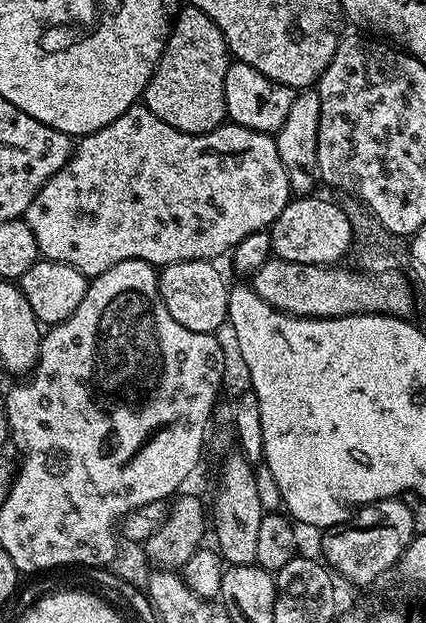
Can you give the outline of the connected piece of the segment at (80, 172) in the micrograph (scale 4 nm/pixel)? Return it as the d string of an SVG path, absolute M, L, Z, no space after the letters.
M142 103L131 105L125 113L118 115L114 123L102 127L98 131L88 133L75 142L72 150L72 157L52 176L45 185L34 195L30 207L24 212L23 220L34 231L34 239L38 239L41 258L66 263L78 271L82 271L84 276L91 279L102 271L114 267L114 263L122 263L126 259L142 259L146 263L163 267L170 263L179 261L212 261L223 255L231 254L246 235L263 233L271 230L272 225L282 215L282 211L288 206L290 200L290 190L286 179L286 167L282 167L282 159L278 155L276 138L270 133L259 133L250 131L241 125L225 123L209 133L183 133L170 123L162 123L158 115L154 115Z

